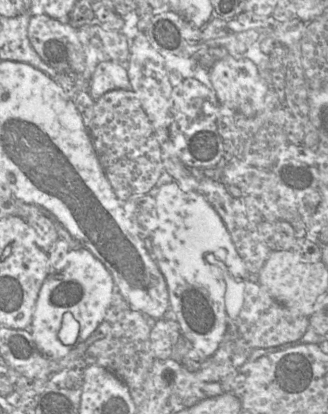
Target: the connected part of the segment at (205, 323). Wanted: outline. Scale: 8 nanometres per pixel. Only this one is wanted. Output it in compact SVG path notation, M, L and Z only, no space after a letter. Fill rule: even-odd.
M175 182L156 186L150 193L156 202L158 228L149 235L153 260L163 274L169 295L170 310L185 338L197 352L210 357L218 348L230 322L224 303L225 278L245 278L248 271L239 256L222 219L198 191L183 191Z

